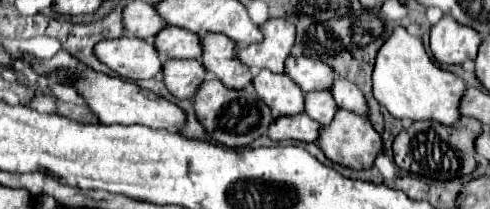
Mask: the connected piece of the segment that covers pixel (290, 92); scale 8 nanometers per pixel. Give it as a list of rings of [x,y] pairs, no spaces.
[[[259,70],[253,78],[253,88],[275,116],[291,116],[305,110],[301,88],[285,74]]]

